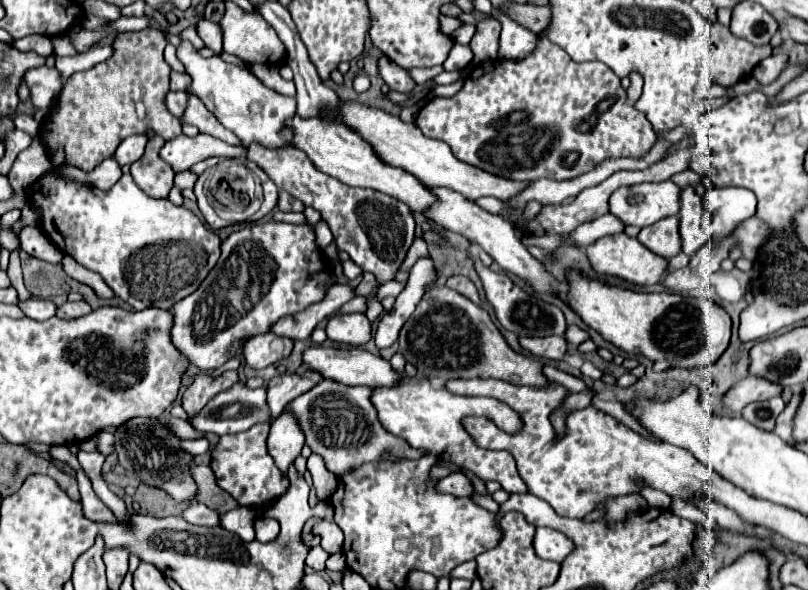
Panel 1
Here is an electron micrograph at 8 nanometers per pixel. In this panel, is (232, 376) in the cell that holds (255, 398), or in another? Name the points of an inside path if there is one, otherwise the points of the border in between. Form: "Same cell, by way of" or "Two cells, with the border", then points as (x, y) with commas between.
Two cells, with the border (190, 417), (196, 416), (197, 412), (202, 412), (202, 409), (209, 403), (209, 400), (216, 397), (218, 393), (232, 388), (239, 381)

